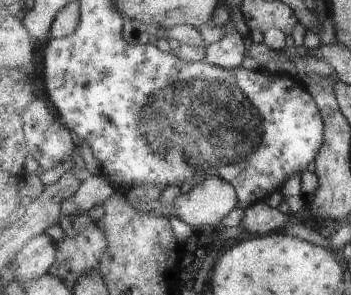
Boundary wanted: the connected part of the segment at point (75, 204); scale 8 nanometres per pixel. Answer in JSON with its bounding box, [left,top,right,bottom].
[62,175,116,220]

